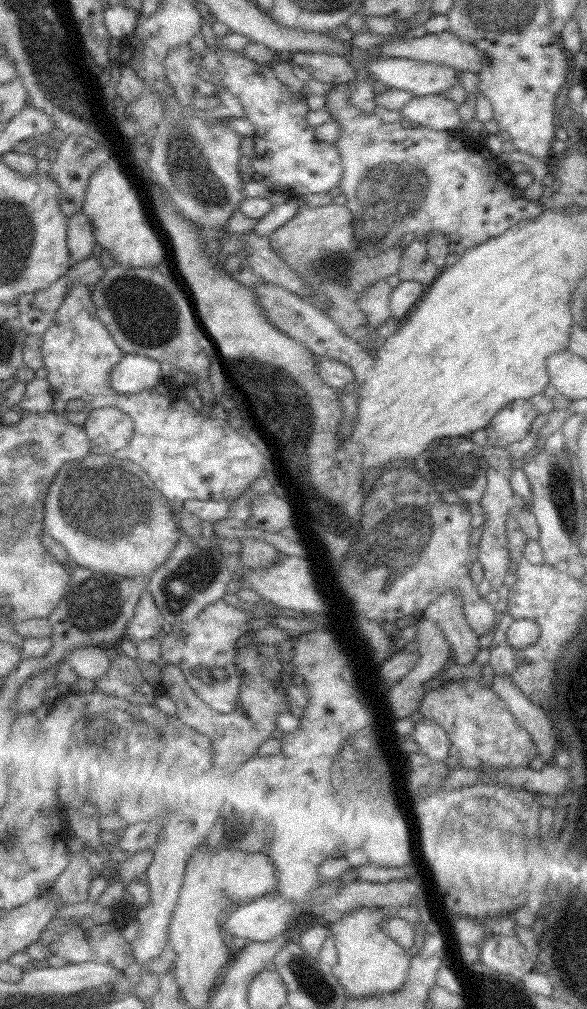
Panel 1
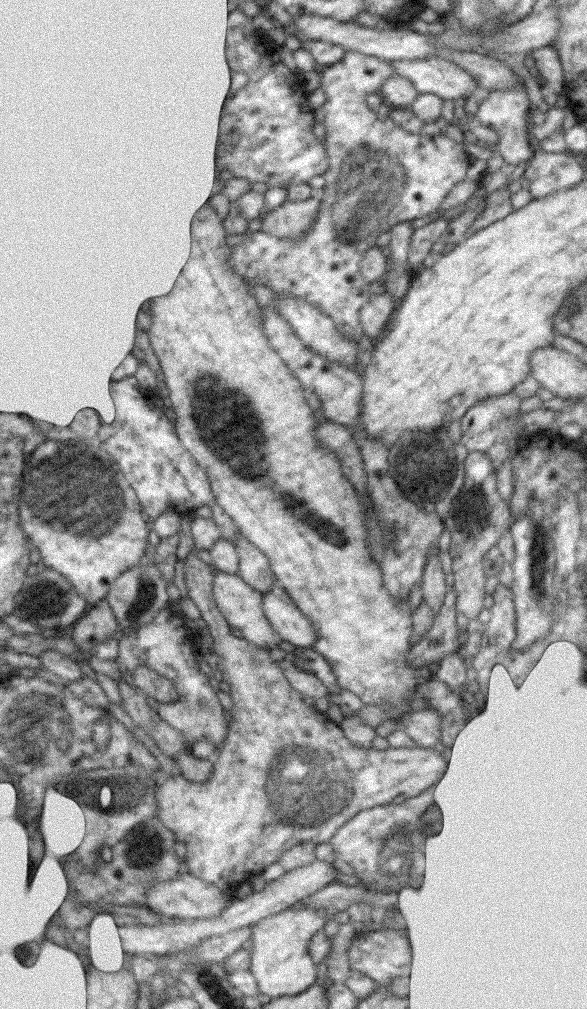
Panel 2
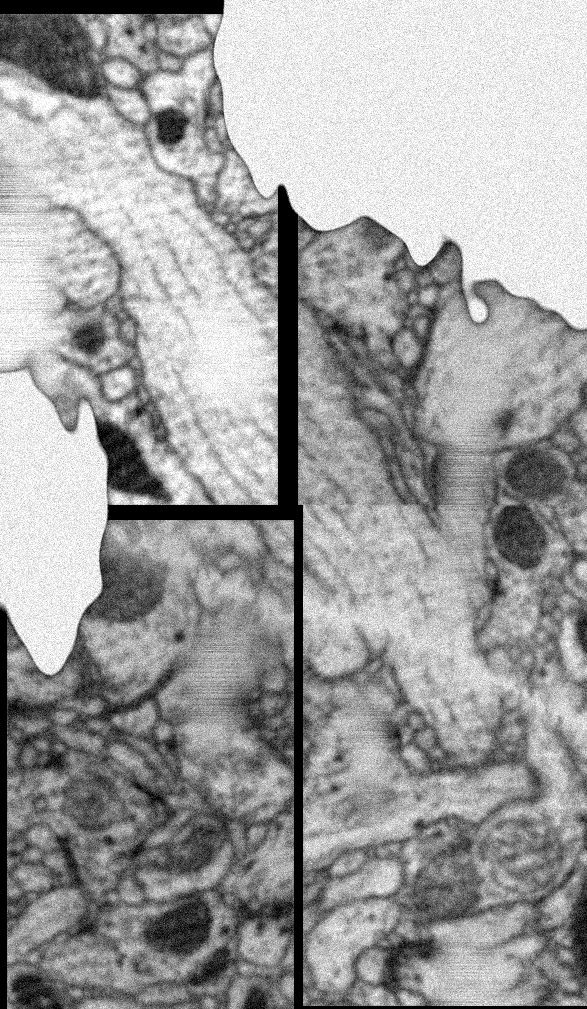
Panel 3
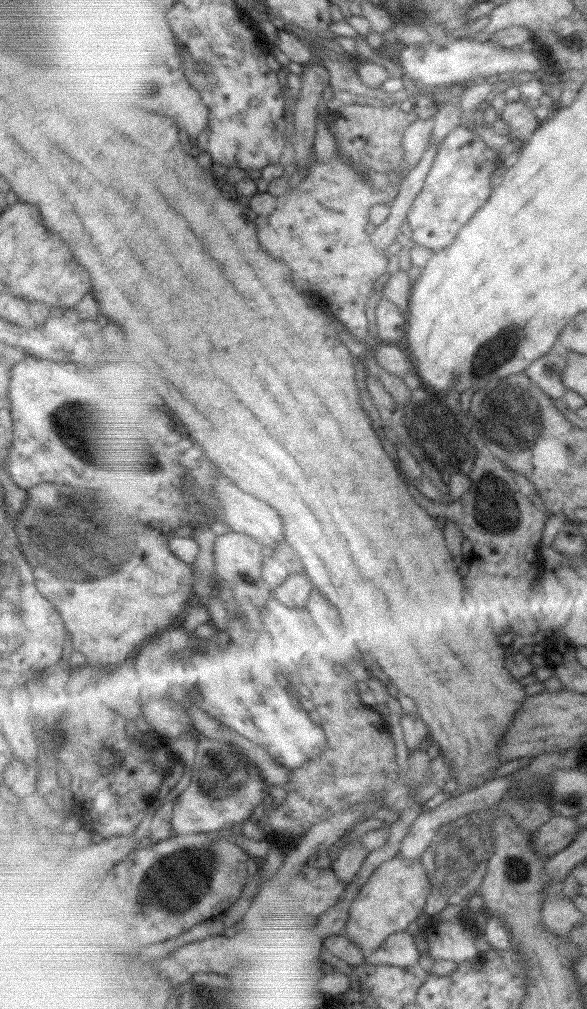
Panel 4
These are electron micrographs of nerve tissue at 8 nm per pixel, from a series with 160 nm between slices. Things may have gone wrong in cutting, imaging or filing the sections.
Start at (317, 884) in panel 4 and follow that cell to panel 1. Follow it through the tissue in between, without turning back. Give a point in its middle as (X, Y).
(213, 881)

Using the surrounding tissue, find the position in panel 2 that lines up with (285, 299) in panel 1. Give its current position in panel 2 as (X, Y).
(262, 304)

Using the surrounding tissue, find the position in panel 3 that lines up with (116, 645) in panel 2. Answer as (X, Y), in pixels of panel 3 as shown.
(163, 726)

